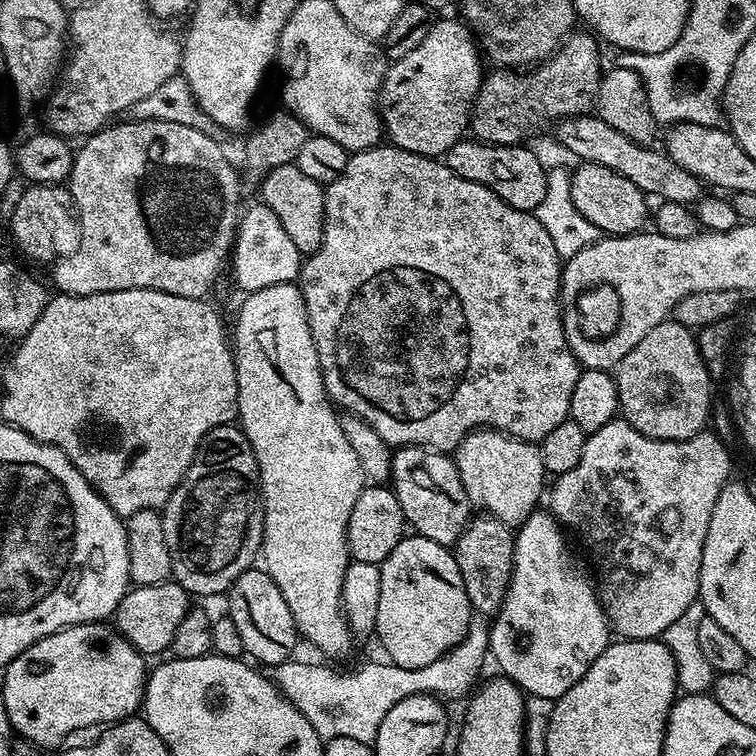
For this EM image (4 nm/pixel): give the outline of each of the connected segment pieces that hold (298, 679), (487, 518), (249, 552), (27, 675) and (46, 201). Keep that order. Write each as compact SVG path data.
M289 658L282 664L275 665L275 683L284 697L302 712L303 717L314 730L323 738L333 736L345 736L346 738L358 738L358 742L372 744L378 734L378 726L382 726L382 718L390 710L388 705L388 662L378 664L364 664L357 672L335 672L324 664L311 664L308 660L296 660Z
M476 514L468 521L454 545L454 555L462 582L466 586L468 600L473 609L480 614L499 612L508 593L512 577L512 555L516 538L513 529L498 518L487 514Z
M219 424L207 432L192 465L164 505L162 515L172 563L171 579L193 597L227 593L234 581L257 563L264 543L264 501L260 499L260 467L243 428Z
M104 622L72 624L34 642L3 669L6 714L17 737L51 750L71 732L135 717L144 702L145 657Z
M51 184L29 185L15 206L14 216L9 222L14 240L19 250L34 262L53 263L61 256L69 256L78 248L81 241L80 222L71 192L67 187Z

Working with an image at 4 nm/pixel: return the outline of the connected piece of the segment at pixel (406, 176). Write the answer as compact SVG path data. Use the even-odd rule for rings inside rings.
M377 146L375 148L367 148L364 152L351 153L346 162L346 170L341 176L334 178L332 184L327 185L324 193L324 233L322 234L322 240L318 250L311 253L300 266L298 287L306 306L306 318L310 322L310 334L314 338L314 346L318 350L320 373L324 379L324 390L327 392L329 400L332 401L337 409L362 418L374 430L378 430L378 438L382 438L390 446L419 444L425 448L434 448L438 452L448 454L464 441L464 437L469 432L479 428L503 432L506 436L513 436L515 440L527 440L529 442L544 440L546 434L550 434L550 430L554 430L554 426L558 426L562 421L569 419L570 398L574 394L574 386L578 382L582 371L580 364L574 358L574 354L566 342L564 323L560 317L562 258L558 254L558 250L554 250L554 242L550 239L550 234L546 234L546 230L542 227L542 222L538 222L535 214L523 212L514 206L510 206L501 196L494 194L494 190L487 188L485 184L470 182L470 178L462 178L458 174L454 174L448 169L447 164L439 159L430 156L419 156L395 146L384 147Z

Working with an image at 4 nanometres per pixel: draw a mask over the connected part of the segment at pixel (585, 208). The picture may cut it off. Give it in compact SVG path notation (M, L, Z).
M581 163L579 167L580 169L572 172L570 192L574 198L574 206L578 206L578 214L582 214L586 222L594 222L594 226L598 226L601 233L609 236L631 236L645 227L644 219L647 216L649 219L650 208L648 212L649 201L641 188L634 186L630 178L606 166Z

